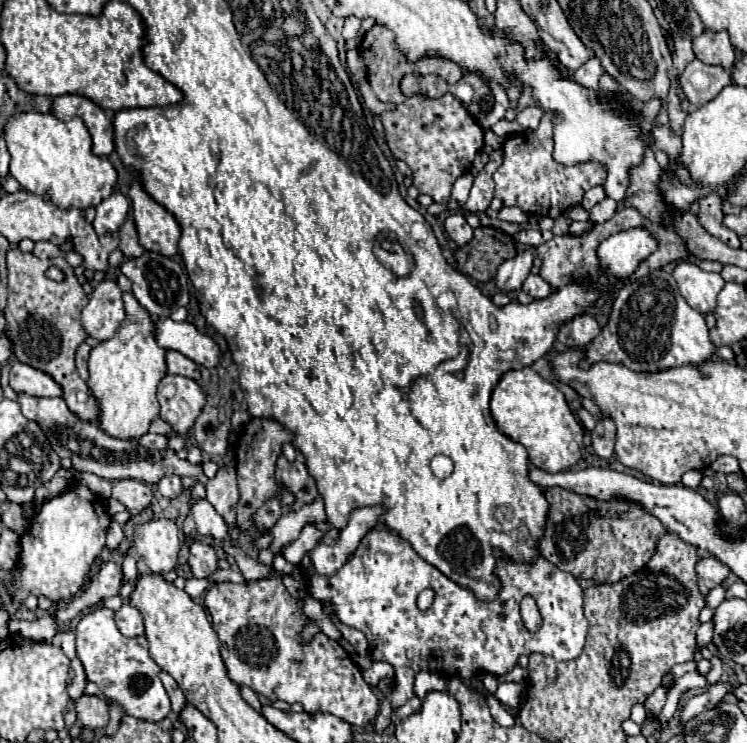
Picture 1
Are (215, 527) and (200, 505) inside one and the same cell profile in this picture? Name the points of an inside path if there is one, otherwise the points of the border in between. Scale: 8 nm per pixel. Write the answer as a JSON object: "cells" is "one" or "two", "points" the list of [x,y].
{"cells":"one","points":[[212,516]]}

